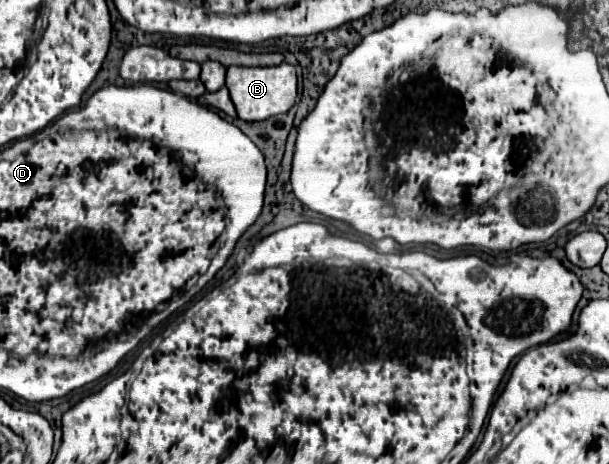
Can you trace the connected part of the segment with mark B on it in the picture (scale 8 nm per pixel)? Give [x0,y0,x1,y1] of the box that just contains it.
[226,63,298,121]

